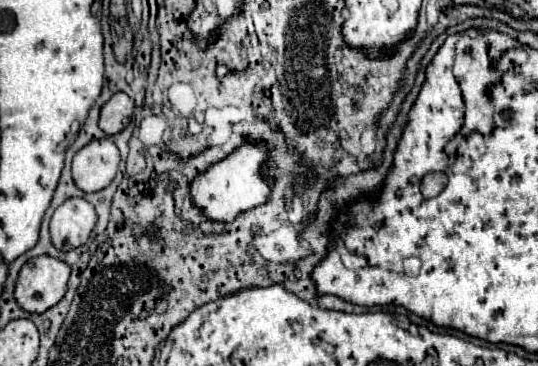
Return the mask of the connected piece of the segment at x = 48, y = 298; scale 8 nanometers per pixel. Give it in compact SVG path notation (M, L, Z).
M52 256L28 260L16 280L16 302L28 312L46 312L64 298L70 272L66 262Z

